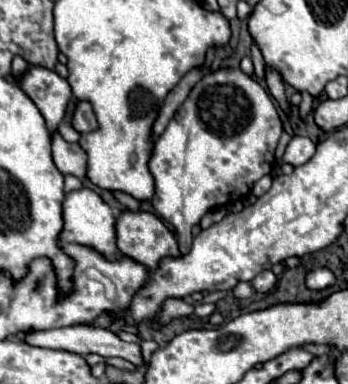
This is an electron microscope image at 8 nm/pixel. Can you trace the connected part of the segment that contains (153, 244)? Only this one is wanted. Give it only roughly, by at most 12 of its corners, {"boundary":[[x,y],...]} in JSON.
{"boundary":[[149,212],[117,216],[117,248],[147,268],[181,256]]}

